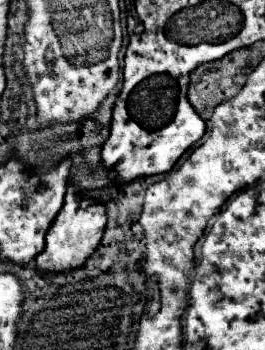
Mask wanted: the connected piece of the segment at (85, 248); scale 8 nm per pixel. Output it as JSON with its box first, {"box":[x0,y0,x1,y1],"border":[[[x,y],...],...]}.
{"box":[35,188,107,274],"border":[[[67,188],[65,204],[63,204],[61,212],[57,214],[53,226],[47,232],[45,250],[35,258],[37,268],[47,270],[51,274],[61,274],[61,272],[81,268],[89,260],[89,256],[95,252],[95,248],[99,246],[99,242],[103,238],[105,222],[107,222],[105,208],[99,202],[75,194],[75,188]]]}

